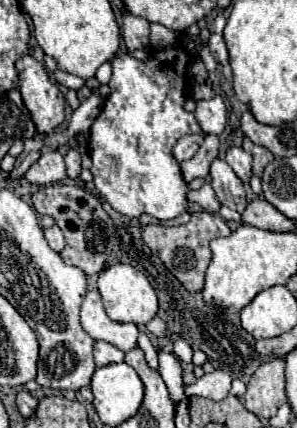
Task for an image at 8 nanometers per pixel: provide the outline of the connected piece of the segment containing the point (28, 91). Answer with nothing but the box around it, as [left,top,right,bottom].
[17,55,65,135]

